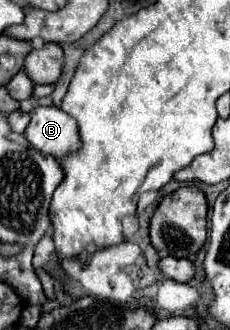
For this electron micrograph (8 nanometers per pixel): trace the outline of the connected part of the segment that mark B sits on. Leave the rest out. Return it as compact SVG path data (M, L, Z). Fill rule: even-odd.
M41 106L31 112L31 124L25 130L25 138L31 142L31 146L51 154L57 160L81 148L75 118L53 106Z

